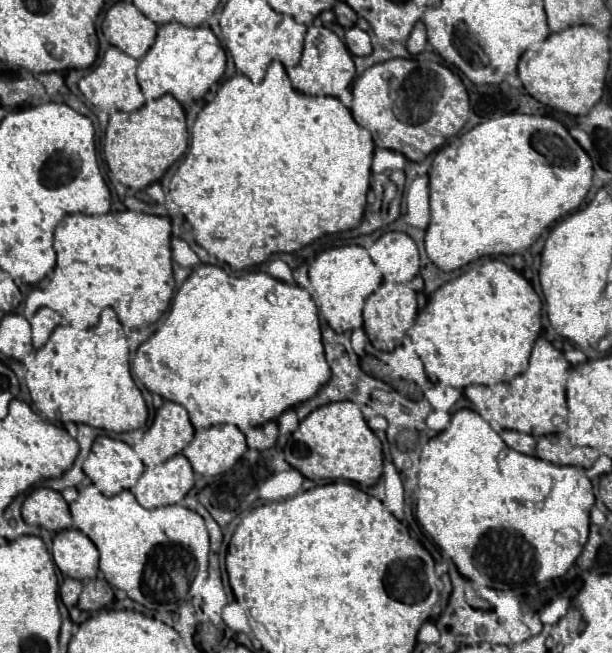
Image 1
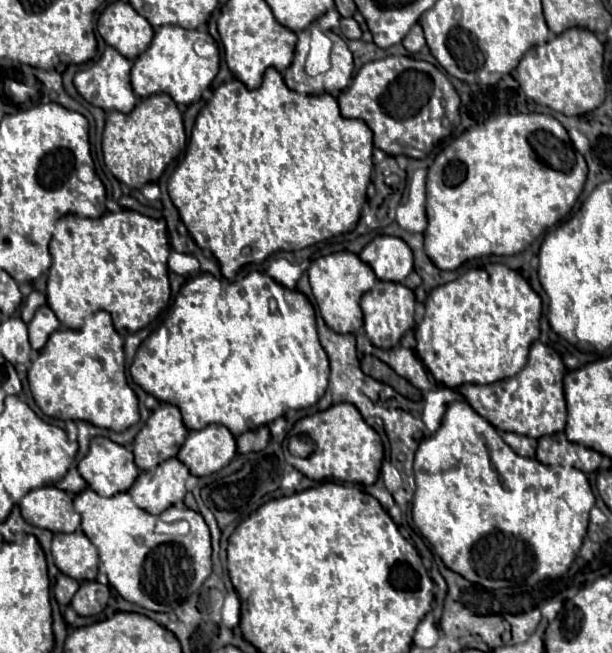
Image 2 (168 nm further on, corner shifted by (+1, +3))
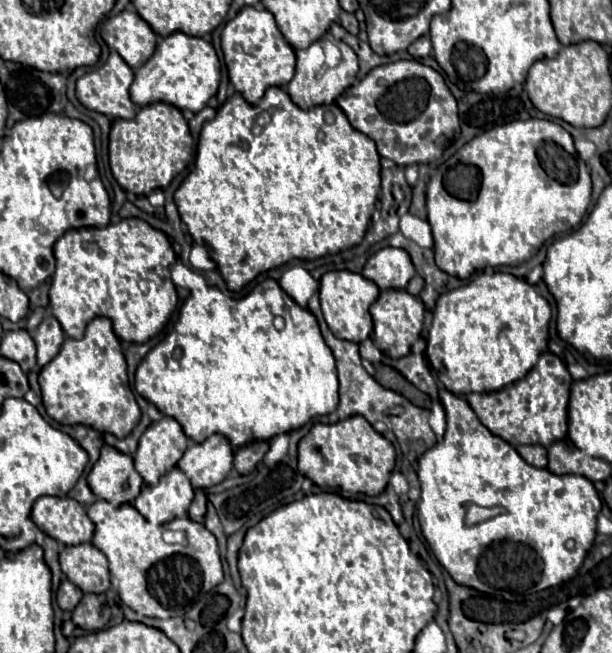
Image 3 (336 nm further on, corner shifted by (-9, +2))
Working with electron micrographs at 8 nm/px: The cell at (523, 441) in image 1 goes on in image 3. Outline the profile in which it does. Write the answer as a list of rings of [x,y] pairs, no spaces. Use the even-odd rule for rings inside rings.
[[[518,446],[516,450],[530,466],[546,468],[548,458],[546,458],[546,448],[544,446]]]

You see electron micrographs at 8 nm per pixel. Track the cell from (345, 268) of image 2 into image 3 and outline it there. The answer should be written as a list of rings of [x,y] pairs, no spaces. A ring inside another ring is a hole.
[[[328,272],[320,280],[320,306],[324,320],[332,334],[342,340],[350,342],[362,342],[372,332],[372,316],[368,312],[370,304],[378,298],[378,286],[374,282],[368,282],[364,276],[354,272]]]

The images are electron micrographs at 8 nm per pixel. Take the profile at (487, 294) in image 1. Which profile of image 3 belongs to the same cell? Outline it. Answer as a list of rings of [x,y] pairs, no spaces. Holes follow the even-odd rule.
[[[480,274],[470,284],[442,294],[432,314],[428,330],[426,356],[430,366],[438,372],[438,380],[456,396],[470,392],[494,392],[528,374],[536,366],[540,354],[546,352],[550,322],[550,304],[526,282],[512,274]]]

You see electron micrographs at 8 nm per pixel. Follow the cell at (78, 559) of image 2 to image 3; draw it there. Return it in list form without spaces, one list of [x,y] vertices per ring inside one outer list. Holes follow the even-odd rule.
[[[90,542],[80,546],[64,546],[60,550],[60,567],[68,580],[82,592],[102,594],[110,588],[108,560]]]

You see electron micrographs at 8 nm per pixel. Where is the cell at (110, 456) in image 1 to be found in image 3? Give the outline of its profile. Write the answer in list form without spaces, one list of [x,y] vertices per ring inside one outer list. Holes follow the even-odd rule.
[[[104,446],[100,460],[88,474],[88,486],[96,498],[110,502],[112,506],[130,504],[140,494],[142,478],[134,468],[132,456],[120,454],[112,446]],[[124,484],[130,484],[130,490],[124,490]]]

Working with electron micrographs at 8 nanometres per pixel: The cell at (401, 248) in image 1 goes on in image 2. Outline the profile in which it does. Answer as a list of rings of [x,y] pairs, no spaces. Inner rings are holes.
[[[378,235],[374,237],[360,253],[362,261],[366,261],[378,279],[384,281],[404,281],[408,273],[414,269],[412,249],[400,237]]]

